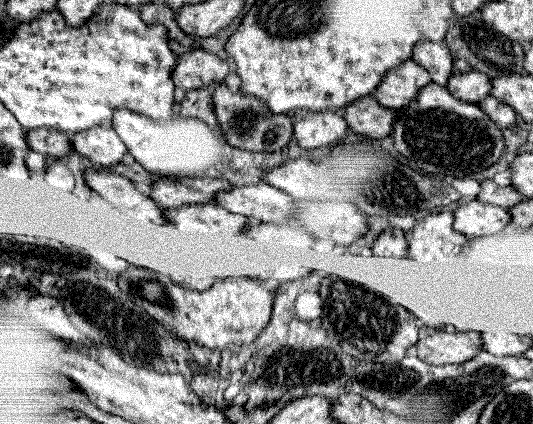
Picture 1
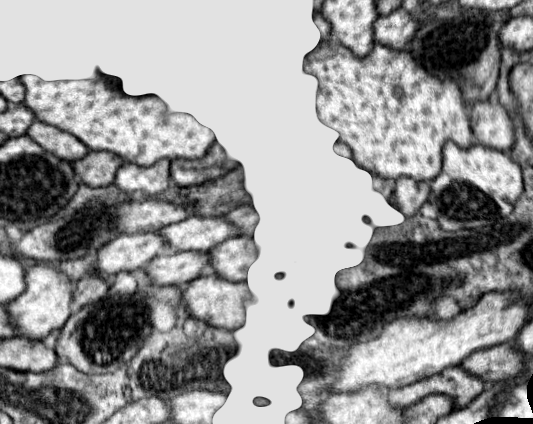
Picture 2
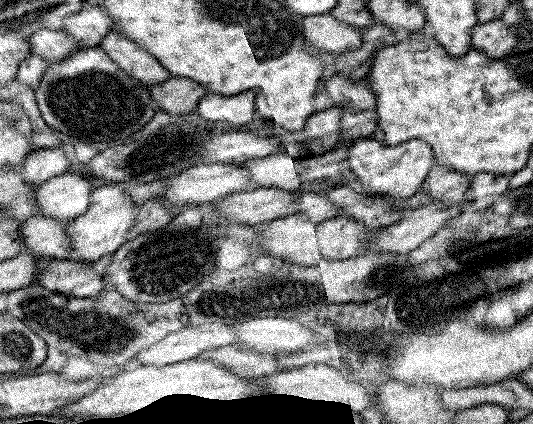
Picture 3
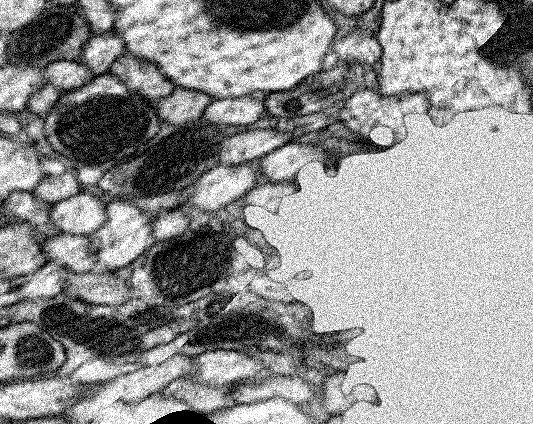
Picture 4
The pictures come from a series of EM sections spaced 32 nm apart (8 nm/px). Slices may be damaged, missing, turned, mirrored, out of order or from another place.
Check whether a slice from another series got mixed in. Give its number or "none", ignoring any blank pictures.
none

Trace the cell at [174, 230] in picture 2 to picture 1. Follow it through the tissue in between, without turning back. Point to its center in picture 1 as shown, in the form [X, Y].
[263, 204]

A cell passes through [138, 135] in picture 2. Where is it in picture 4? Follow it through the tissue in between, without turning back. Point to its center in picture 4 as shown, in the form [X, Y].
[238, 32]

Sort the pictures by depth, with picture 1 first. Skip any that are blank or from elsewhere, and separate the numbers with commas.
1, 4, 3, 2

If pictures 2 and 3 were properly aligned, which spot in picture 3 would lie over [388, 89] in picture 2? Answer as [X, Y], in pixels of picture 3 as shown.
[477, 93]

